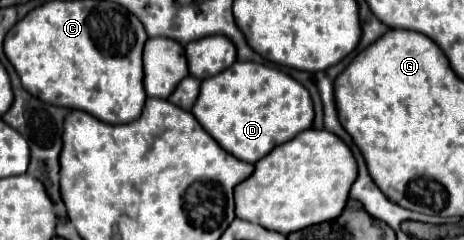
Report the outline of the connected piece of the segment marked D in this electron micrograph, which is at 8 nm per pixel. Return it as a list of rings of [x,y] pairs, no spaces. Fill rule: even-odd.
[[[236,61],[232,67],[224,69],[216,77],[208,77],[208,81],[202,81],[202,89],[192,107],[192,113],[196,115],[200,125],[220,143],[222,149],[246,163],[260,161],[274,147],[290,141],[298,133],[312,127],[314,121],[314,107],[306,87],[302,87],[296,79],[292,79],[288,73],[280,69],[252,61]]]

